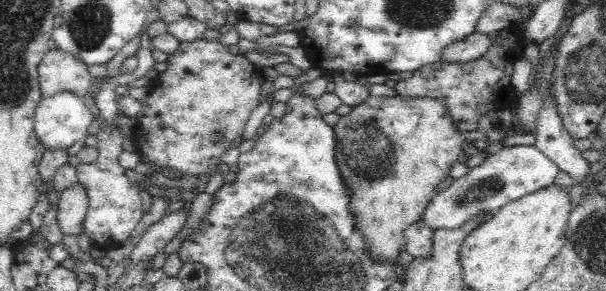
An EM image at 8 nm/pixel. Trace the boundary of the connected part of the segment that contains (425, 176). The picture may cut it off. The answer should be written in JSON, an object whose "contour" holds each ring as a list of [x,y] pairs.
{"contour":[[[395,93],[391,96],[369,95],[367,100],[355,106],[354,110],[350,114],[341,116],[334,127],[335,139],[337,139],[337,150],[335,150],[336,160],[338,160],[339,171],[341,171],[341,175],[343,175],[345,185],[349,186],[349,188],[353,190],[353,202],[351,202],[353,206],[351,206],[351,211],[353,211],[355,219],[357,219],[357,227],[359,227],[361,234],[367,237],[367,243],[369,243],[371,255],[373,255],[375,259],[387,259],[387,261],[391,261],[391,263],[393,263],[393,260],[397,258],[398,253],[404,248],[404,230],[409,225],[423,217],[423,212],[425,212],[427,204],[431,202],[431,198],[434,196],[437,184],[449,176],[451,165],[457,162],[459,155],[463,152],[466,144],[466,140],[463,138],[463,133],[456,126],[455,121],[453,121],[453,117],[451,116],[451,113],[449,113],[447,105],[443,103],[443,99],[429,96],[404,97],[399,93]]]}

